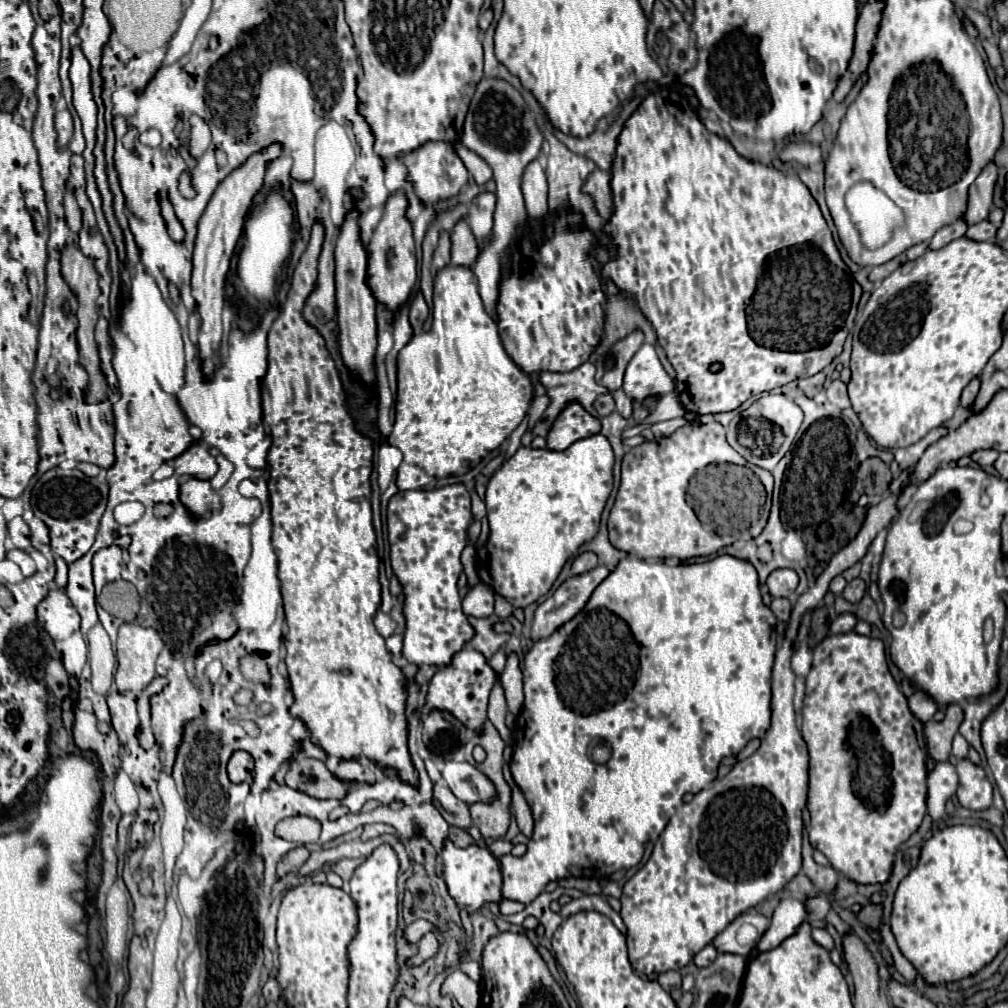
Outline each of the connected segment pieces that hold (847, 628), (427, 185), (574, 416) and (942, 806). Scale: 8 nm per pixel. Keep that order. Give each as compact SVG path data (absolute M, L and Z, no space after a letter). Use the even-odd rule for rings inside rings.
M840 614L840 616L838 616L834 622L832 622L830 630L832 630L834 634L852 632L852 630L854 630L854 626L856 626L856 622L858 622L858 618L856 618L854 614Z
M446 142L424 144L422 148L418 148L414 152L406 152L406 156L400 156L400 162L408 170L406 180L412 184L412 190L424 202L438 202L438 200L452 198L468 182L468 170L466 170L466 166L456 156L454 146L446 144Z
M570 402L558 414L546 440L550 450L566 450L572 442L594 436L598 432L600 432L600 420L590 416L580 404Z
M936 762L934 770L928 772L926 806L932 820L940 820L946 814L946 802L958 788L958 774L950 762Z

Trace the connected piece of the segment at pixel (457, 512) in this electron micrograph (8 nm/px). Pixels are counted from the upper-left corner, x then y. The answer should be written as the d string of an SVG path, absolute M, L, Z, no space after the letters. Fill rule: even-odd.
M462 484L444 486L438 490L408 490L398 492L390 498L388 504L388 542L390 542L390 558L392 570L398 576L404 588L404 616L406 616L406 632L404 632L404 648L402 654L408 662L414 664L450 664L452 656L464 648L464 644L474 636L472 626L468 624L466 614L462 612L462 602L458 596L458 576L462 574L460 554L466 546L466 528L472 522L470 512L470 494Z

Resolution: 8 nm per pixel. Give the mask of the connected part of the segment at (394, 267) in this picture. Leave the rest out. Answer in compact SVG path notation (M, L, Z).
M400 190L388 198L384 216L374 230L370 242L366 244L368 252L368 264L366 264L366 284L370 284L370 292L374 292L374 298L378 304L386 306L392 312L398 312L416 282L416 256L414 256L414 238L412 238L412 226L408 222L406 214L408 198Z

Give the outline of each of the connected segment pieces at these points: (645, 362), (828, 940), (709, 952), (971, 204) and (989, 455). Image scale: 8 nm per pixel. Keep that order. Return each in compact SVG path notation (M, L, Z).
M642 344L642 348L630 360L624 374L622 388L626 396L636 402L644 402L650 396L664 396L672 392L676 386L674 378L670 378L660 364L654 346Z
M814 928L814 930L812 930L812 936L814 936L814 940L816 940L820 946L824 946L826 950L832 950L832 948L834 948L834 940L832 940L832 936L830 936L824 928Z
M708 944L706 948L702 948L702 952L698 952L696 956L694 956L694 964L698 966L698 968L704 968L704 966L710 966L712 962L714 962L714 958L716 958L716 948L712 946L712 944Z
M990 162L982 170L982 174L974 180L974 184L970 188L970 198L968 198L968 216L964 216L968 226L986 220L986 216L992 208L996 178L998 178L998 168L994 162Z
M978 450L972 454L972 460L980 466L988 466L988 464L994 464L998 458L998 452L996 450Z

